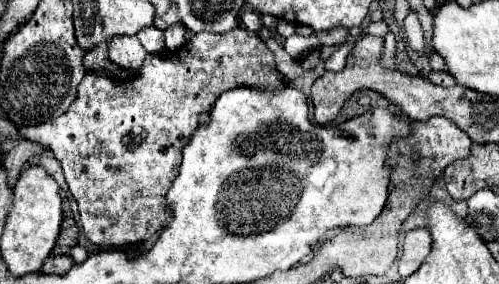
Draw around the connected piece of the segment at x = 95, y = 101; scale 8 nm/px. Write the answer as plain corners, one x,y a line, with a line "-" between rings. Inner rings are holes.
240,26
226,34
198,32
176,52
148,54
134,78
116,80
100,72
86,72
78,86
76,100
62,116
36,126
20,126
18,132
22,138
52,150
62,164
70,194
78,202
80,224
88,240
102,248
118,248
142,242
164,228
168,220
166,192
178,174
182,148
198,128
198,114
210,110
222,92
240,86
284,88
274,66
274,56
264,40

